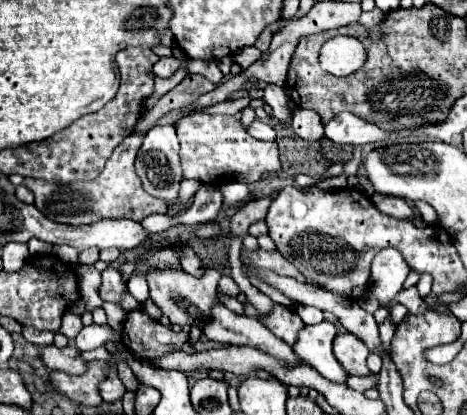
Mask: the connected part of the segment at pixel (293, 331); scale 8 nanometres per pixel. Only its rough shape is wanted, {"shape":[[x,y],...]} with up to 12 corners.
{"shape":[[246,302],[246,316],[258,318],[288,344],[298,340],[304,322],[294,308],[274,304],[260,314]]}

